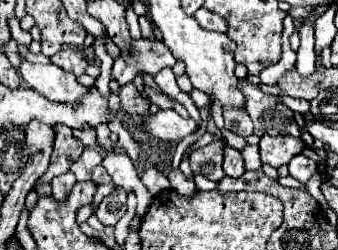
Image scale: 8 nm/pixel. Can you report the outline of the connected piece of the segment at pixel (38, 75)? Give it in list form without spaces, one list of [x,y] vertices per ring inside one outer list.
[[[22,61],[18,71],[28,83],[28,87],[36,89],[50,101],[76,105],[90,91],[78,81],[78,77],[72,71],[64,71],[58,65],[34,65]]]

